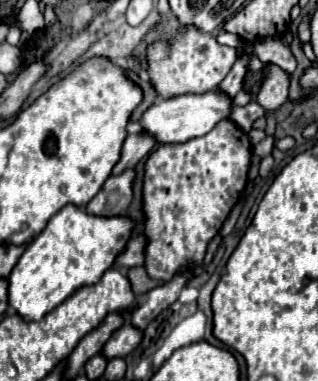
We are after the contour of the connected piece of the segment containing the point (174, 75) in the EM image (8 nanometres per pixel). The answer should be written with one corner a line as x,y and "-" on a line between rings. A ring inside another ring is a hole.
188,27
182,33
178,33
172,45
158,41
152,47
148,47
148,63
150,63
148,73
160,97
176,97
182,93
204,93
216,89
224,81
236,59
238,59
236,49
218,45
214,35
208,33
202,37
198,29

